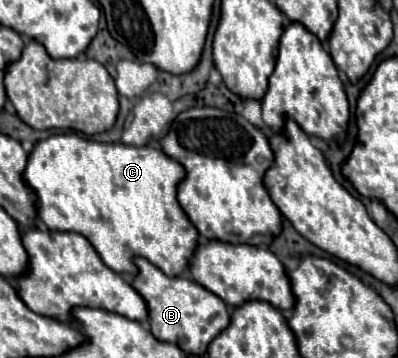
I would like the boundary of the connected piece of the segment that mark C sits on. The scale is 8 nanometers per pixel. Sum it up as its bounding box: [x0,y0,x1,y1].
[24,132,198,276]

